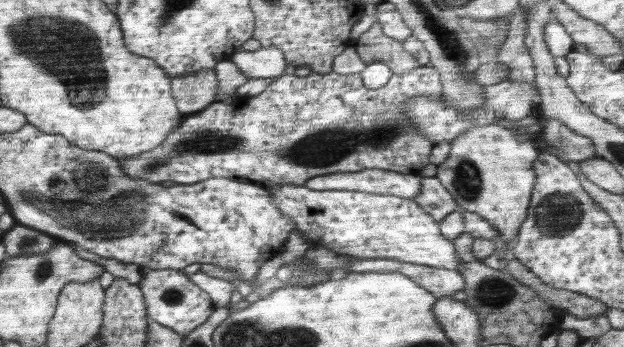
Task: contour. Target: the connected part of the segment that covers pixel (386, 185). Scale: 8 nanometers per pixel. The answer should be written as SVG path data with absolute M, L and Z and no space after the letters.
M363 170L317 176L304 186L313 191L361 191L415 200L421 190L421 176L385 170Z

